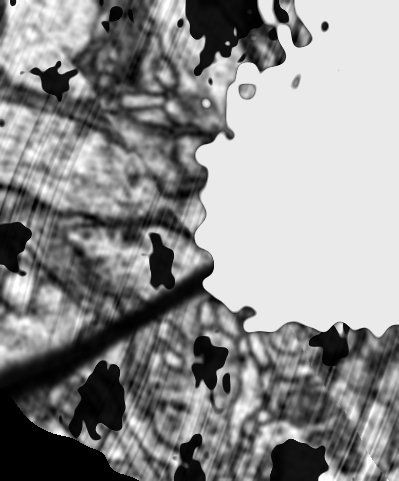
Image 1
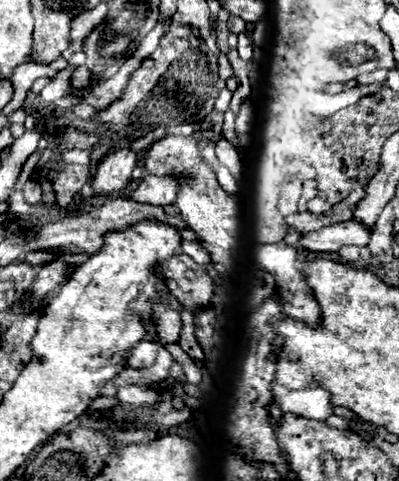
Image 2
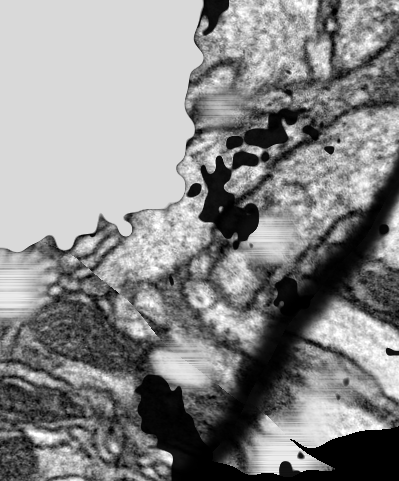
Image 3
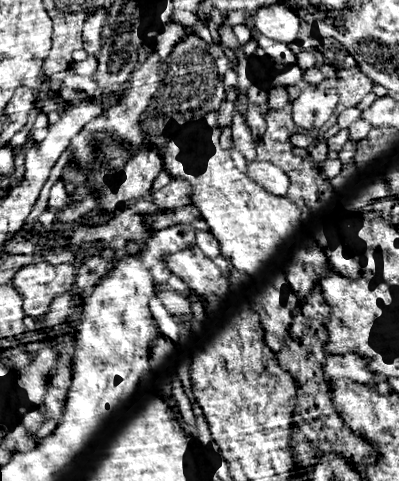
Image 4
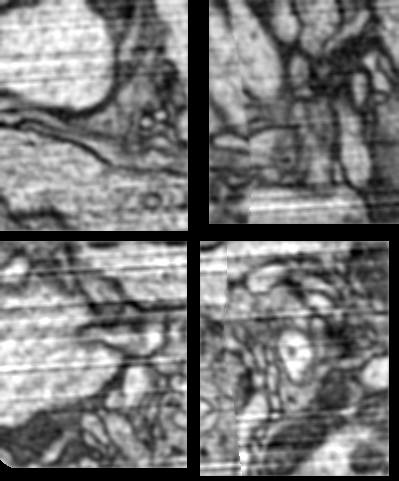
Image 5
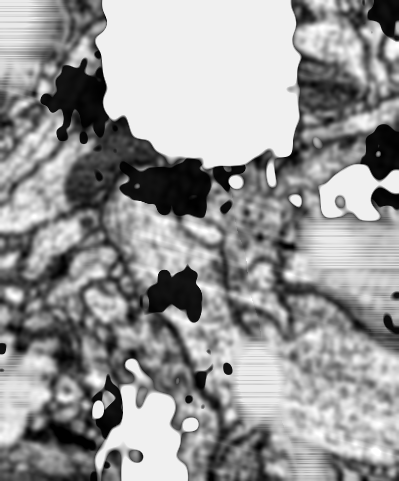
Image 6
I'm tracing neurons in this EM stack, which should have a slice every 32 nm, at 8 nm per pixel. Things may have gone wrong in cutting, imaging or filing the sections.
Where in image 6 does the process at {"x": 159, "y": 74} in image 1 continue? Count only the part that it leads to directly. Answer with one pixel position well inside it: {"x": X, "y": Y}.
{"x": 68, "y": 390}

